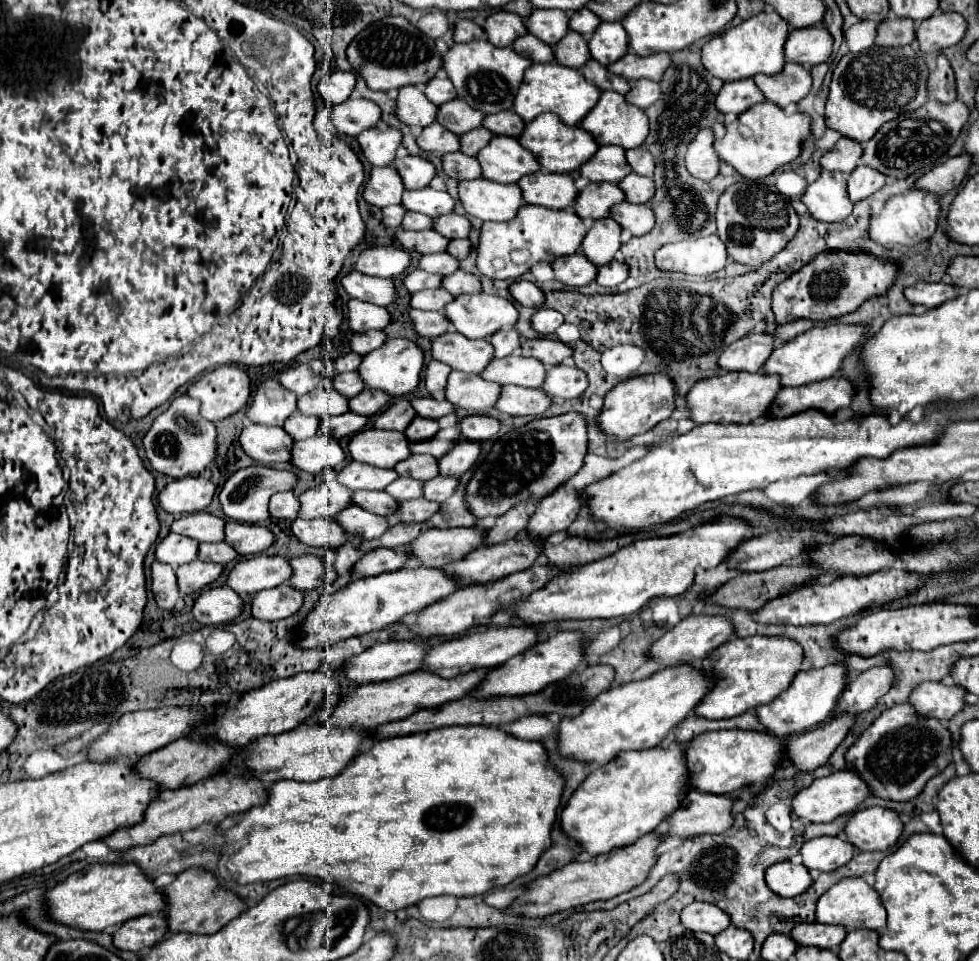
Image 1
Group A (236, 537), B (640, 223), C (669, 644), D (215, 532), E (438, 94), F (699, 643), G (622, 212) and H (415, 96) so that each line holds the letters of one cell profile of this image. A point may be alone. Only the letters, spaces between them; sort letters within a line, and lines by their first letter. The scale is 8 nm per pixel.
A
B G
C F
D
E
H

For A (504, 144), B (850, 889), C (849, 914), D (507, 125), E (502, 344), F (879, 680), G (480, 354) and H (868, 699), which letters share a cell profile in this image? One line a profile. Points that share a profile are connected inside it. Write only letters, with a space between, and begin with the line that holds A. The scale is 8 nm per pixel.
A
B C
D
E
F H
G

